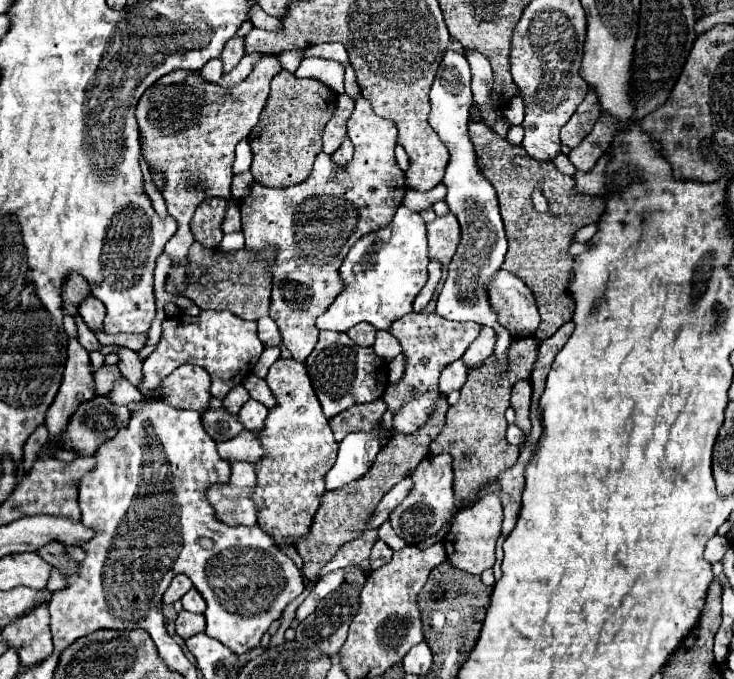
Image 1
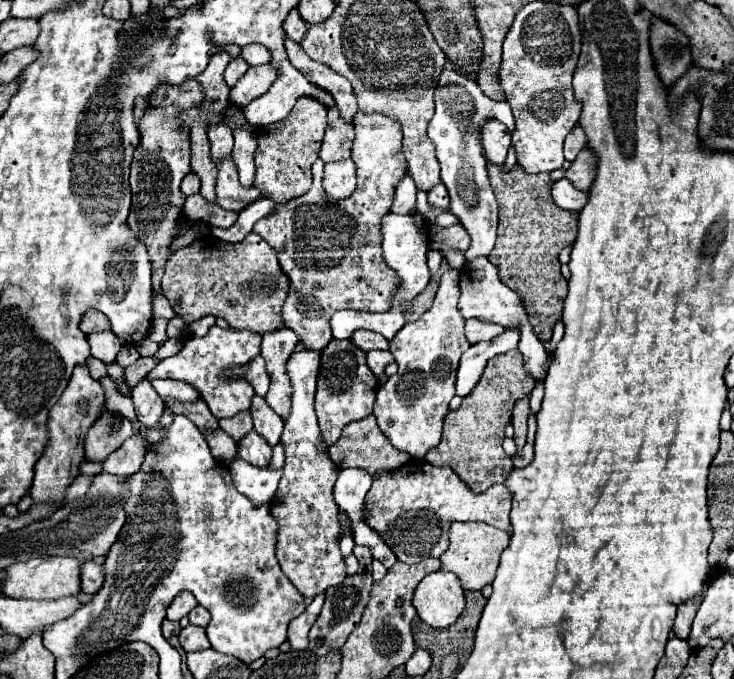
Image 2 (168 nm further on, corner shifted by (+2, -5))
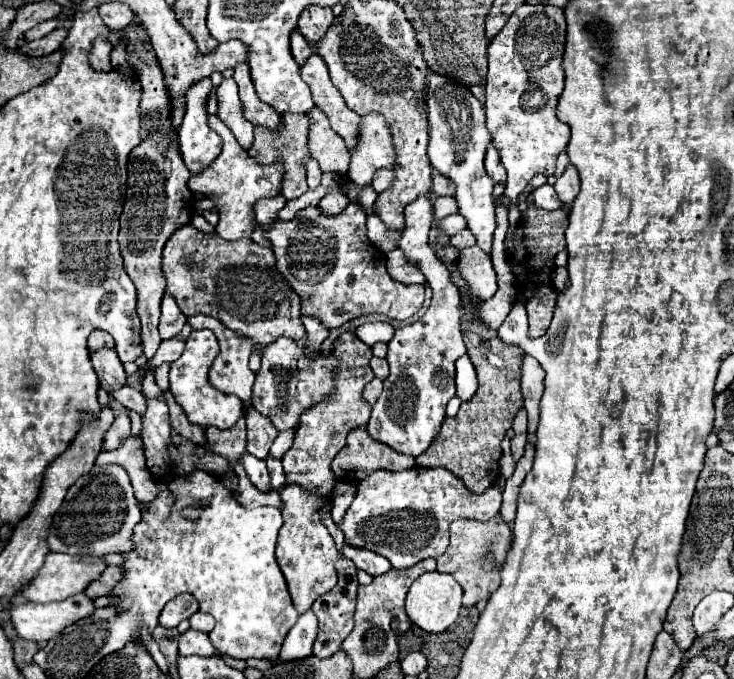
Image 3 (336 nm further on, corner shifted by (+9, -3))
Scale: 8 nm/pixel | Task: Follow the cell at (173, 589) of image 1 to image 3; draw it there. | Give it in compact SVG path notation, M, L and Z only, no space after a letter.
M180 594L174 600L166 604L166 608L160 614L160 626L164 628L176 628L182 620L188 620L194 612L198 612L198 600L190 594Z

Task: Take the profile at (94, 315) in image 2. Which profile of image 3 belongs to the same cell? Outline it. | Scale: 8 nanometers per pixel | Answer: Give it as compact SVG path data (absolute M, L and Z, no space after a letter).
M92 332L92 336L88 338L88 346L92 352L100 348L114 348L114 340L108 332Z

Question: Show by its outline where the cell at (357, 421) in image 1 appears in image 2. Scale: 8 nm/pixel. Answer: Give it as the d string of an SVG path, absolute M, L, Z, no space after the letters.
M367 416L359 422L351 422L343 428L343 434L339 438L339 442L331 444L331 448L327 450L331 460L335 462L337 468L349 468L349 466L359 466L369 470L369 474L379 474L379 472L391 472L403 464L407 464L411 460L409 454L403 454L401 450L395 450L391 446L391 442L387 442L387 436L381 434L381 430L377 428L375 416Z

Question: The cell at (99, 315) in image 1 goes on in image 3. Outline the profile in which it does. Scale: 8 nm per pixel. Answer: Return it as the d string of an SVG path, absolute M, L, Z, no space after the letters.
M102 348L98 352L92 352L92 366L98 374L100 386L108 394L112 394L114 390L118 390L126 384L126 372L124 372L124 366L122 366L116 350Z

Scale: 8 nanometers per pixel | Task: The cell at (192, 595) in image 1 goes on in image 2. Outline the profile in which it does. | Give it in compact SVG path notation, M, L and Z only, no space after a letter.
M195 606L195 610L191 610L191 614L189 614L189 622L191 624L195 624L195 626L207 626L209 624L209 612L203 608L203 606Z

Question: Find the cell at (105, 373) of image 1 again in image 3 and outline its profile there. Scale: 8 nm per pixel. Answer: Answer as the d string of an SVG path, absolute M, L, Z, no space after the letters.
M182 336L164 340L164 342L160 344L160 348L158 348L154 360L142 368L142 374L144 374L148 368L156 368L156 366L160 366L160 364L164 364L164 362L174 362L174 360L178 360L178 358L182 356L182 352L184 352L184 338L182 338Z

